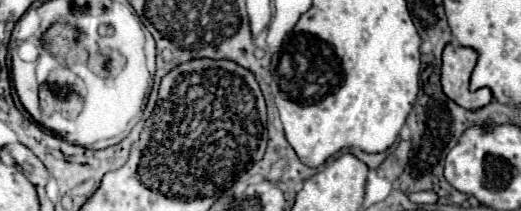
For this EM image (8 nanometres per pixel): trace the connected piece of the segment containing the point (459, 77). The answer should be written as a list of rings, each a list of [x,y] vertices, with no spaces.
[[[448,42],[442,52],[442,90],[450,100],[468,110],[478,110],[492,100],[492,92],[488,88],[480,88],[476,92],[468,90],[476,60],[478,54],[474,48],[464,48],[456,42]]]

